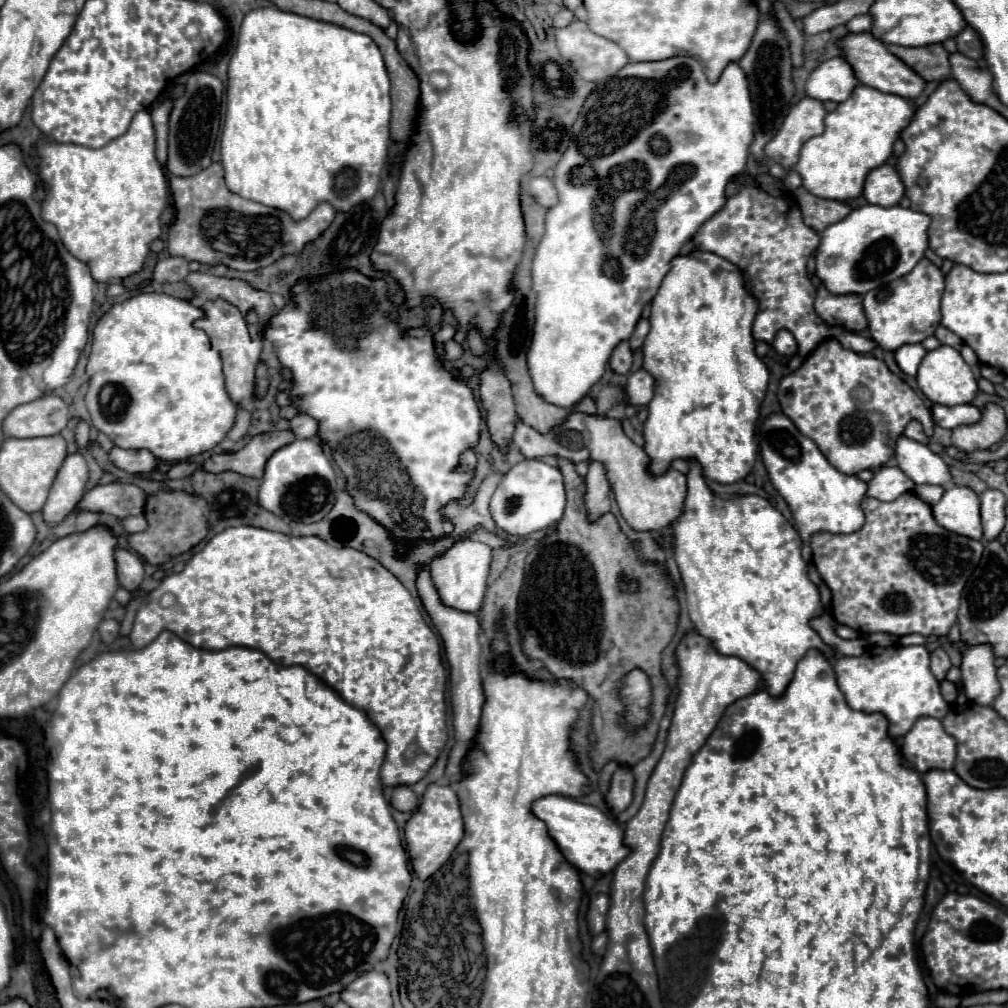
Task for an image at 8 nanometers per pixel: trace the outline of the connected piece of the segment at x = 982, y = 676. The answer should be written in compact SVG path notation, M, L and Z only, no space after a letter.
M958 642L962 650L962 682L964 688L962 692L968 696L968 700L980 704L980 706L990 706L994 698L998 696L998 680L996 680L996 666L994 666L994 654L990 646L980 644L980 646L966 646Z

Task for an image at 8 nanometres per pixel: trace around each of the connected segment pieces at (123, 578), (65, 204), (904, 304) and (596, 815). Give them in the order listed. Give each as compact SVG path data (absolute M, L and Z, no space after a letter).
M116 548L116 574L118 574L120 586L134 592L144 578L142 558L130 550Z
M140 110L124 136L108 142L98 150L78 144L42 140L38 142L38 158L40 188L34 196L38 202L42 202L42 218L58 228L58 234L70 254L90 266L96 282L108 282L110 278L126 278L136 274L142 268L146 254L150 252L150 244L160 236L160 214L170 198L164 170L154 156L154 126L150 112Z
M920 260L914 270L894 282L888 282L862 298L868 320L870 338L882 348L896 352L904 344L916 344L932 336L940 324L940 298L944 290L944 274L930 260Z
M550 794L550 796L542 796L542 798L534 800L530 810L538 820L546 822L548 834L556 842L562 856L576 870L580 870L592 878L600 878L600 876L612 872L626 858L626 854L630 854L630 850L622 844L622 838L624 838L622 826L618 822L610 820L596 806L582 804L582 802L576 802L566 796Z

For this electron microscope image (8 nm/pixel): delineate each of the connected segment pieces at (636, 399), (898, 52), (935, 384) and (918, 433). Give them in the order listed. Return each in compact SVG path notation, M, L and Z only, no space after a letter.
M644 368L632 372L628 376L626 390L628 390L632 406L646 406L654 396L654 378L652 378L652 374L646 372Z
M930 44L922 48L904 48L904 46L888 46L890 54L906 62L918 76L922 76L926 82L944 80L950 76L950 62L948 52L942 48L942 44Z
M938 346L938 348L926 352L924 360L920 362L916 380L918 380L918 388L922 390L922 394L930 402L944 404L944 406L968 404L976 396L976 392L978 392L978 384L976 384L976 378L972 374L970 366L964 362L960 352L954 350L952 346Z
M910 420L910 422L908 422L908 426L906 426L906 430L904 430L904 436L912 438L912 440L918 440L918 442L922 442L922 444L928 444L928 438L924 436L922 424L920 424L918 420Z

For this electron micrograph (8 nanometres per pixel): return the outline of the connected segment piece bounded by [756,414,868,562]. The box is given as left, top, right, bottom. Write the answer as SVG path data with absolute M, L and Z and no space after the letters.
M770 414L766 420L760 422L758 430L756 430L756 440L760 446L760 456L762 462L766 466L766 472L770 476L772 486L778 490L778 494L788 502L792 516L794 516L794 524L796 530L802 536L802 556L806 562L810 562L810 536L816 532L832 532L832 534L850 534L862 528L864 524L864 512L860 510L860 502L866 496L868 484L862 482L858 476L848 476L838 472L826 458L824 454L818 450L818 446L806 438L804 434L800 434L800 430L790 422L790 418L786 418L784 414Z

